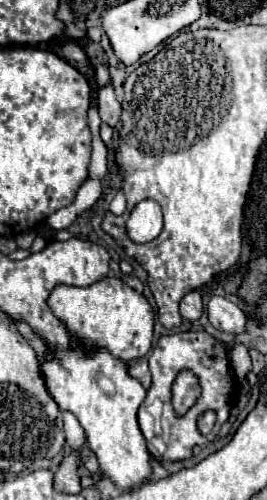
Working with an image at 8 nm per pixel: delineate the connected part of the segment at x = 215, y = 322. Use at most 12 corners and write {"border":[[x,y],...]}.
{"border":[[223,296],[207,302],[213,328],[243,332],[243,310]]}

